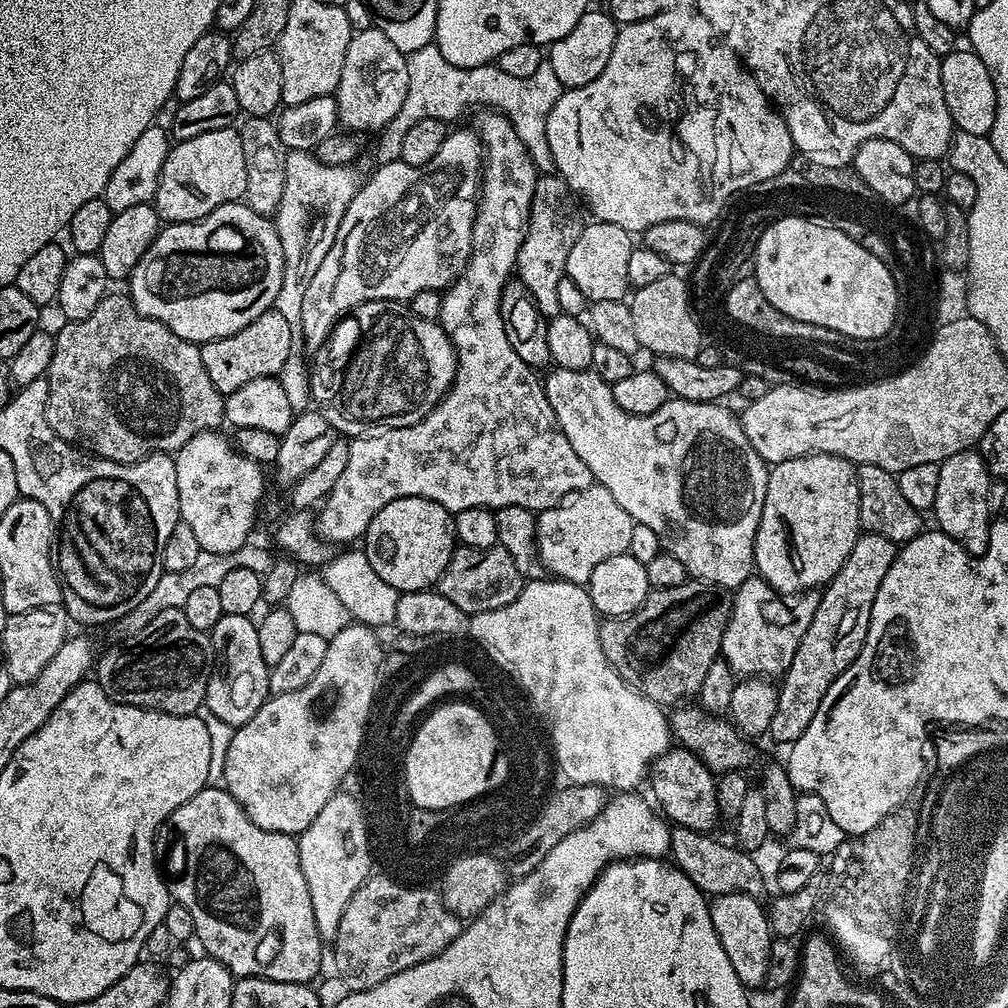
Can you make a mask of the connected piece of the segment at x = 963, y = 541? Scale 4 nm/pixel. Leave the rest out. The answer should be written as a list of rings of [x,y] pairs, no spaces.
[[[976,450],[950,454],[950,458],[943,460],[938,470],[938,494],[931,506],[931,511],[936,512],[935,527],[950,538],[954,538],[954,542],[961,544],[968,551],[969,556],[981,556],[990,542],[994,513],[988,505],[988,495],[993,481],[994,477],[988,473],[986,462]]]

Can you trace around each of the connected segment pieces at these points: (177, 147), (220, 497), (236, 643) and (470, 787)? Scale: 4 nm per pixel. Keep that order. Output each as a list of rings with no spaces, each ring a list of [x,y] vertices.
[[[235,127],[210,130],[198,138],[181,140],[168,149],[168,157],[158,178],[154,207],[161,221],[185,224],[201,220],[223,204],[243,201],[246,190],[246,163],[242,138]]]
[[[223,431],[200,432],[186,446],[174,453],[176,473],[178,474],[178,502],[180,503],[180,519],[198,538],[201,551],[224,555],[238,550],[243,544],[249,543],[252,527],[256,524],[256,511],[259,500],[264,496],[265,469],[246,458],[231,439],[223,436]]]
[[[224,615],[218,618],[218,626],[214,626],[210,633],[218,670],[213,671],[206,686],[203,707],[218,718],[222,718],[222,722],[226,722],[234,730],[250,722],[250,718],[254,718],[254,714],[262,710],[270,695],[268,691],[270,666],[262,658],[256,625],[257,621],[252,616]]]
[[[473,708],[429,711],[418,742],[406,749],[407,758],[408,796],[421,808],[455,810],[477,801],[481,799],[479,788],[485,788],[496,771],[490,730],[486,730]]]

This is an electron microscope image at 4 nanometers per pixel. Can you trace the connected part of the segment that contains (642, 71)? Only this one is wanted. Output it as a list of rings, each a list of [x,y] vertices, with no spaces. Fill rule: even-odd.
[[[668,8],[665,12],[654,14],[642,22],[623,25],[616,33],[614,50],[610,50],[610,62],[606,62],[606,70],[602,70],[602,74],[598,74],[594,82],[586,82],[586,86],[570,88],[563,92],[546,118],[546,142],[550,142],[550,154],[554,154],[558,175],[568,183],[568,187],[583,203],[584,200],[588,203],[588,208],[596,220],[622,226],[622,230],[633,234],[643,234],[657,222],[671,220],[711,225],[711,220],[713,222],[717,219],[723,204],[737,195],[735,192],[748,190],[753,182],[766,182],[783,177],[787,173],[784,171],[787,170],[788,163],[791,162],[792,156],[794,157],[790,130],[772,101],[758,86],[751,72],[744,67],[736,51],[721,40],[714,26],[706,22],[700,12],[688,8]]]

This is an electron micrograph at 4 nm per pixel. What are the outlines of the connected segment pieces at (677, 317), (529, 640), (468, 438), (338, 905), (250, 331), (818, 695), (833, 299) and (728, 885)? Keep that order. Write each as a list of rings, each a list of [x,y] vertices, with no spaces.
[[[670,274],[666,278],[658,278],[651,286],[642,286],[631,293],[628,309],[634,314],[634,334],[638,334],[638,342],[646,353],[653,352],[653,357],[669,356],[670,358],[686,358],[695,360],[699,350],[697,347],[696,325],[692,322],[694,316],[689,316],[687,308],[691,304],[690,286],[682,277]]]
[[[532,578],[525,583],[524,589],[518,594],[514,602],[509,605],[501,606],[496,610],[486,610],[484,613],[474,613],[470,616],[468,622],[467,635],[472,636],[472,640],[477,649],[482,650],[488,647],[489,652],[496,656],[504,667],[510,672],[515,673],[523,685],[527,687],[531,696],[534,697],[538,706],[542,708],[548,718],[549,726],[554,730],[555,744],[563,750],[562,762],[560,763],[560,774],[565,781],[574,784],[598,784],[605,790],[619,790],[620,792],[632,792],[640,783],[645,783],[646,777],[649,775],[650,766],[655,764],[665,752],[668,751],[673,743],[674,737],[670,727],[669,717],[666,715],[665,709],[661,705],[655,704],[652,700],[648,700],[642,695],[637,688],[631,688],[615,670],[610,666],[610,662],[606,658],[606,654],[602,650],[602,642],[600,641],[600,625],[598,613],[594,602],[590,598],[587,587],[583,584],[575,584],[569,580],[558,580],[555,578]]]
[[[480,110],[475,113],[475,116],[476,125],[474,125],[474,131],[480,137],[480,147],[484,150],[484,158],[482,161],[476,217],[472,227],[472,253],[468,259],[468,265],[461,272],[459,278],[449,288],[443,289],[441,295],[442,308],[438,321],[444,327],[444,332],[450,338],[450,342],[456,351],[456,377],[452,383],[452,389],[437,402],[434,410],[430,410],[430,414],[426,414],[418,422],[414,422],[410,426],[402,426],[401,428],[372,430],[365,435],[355,437],[348,444],[346,470],[342,470],[342,478],[338,478],[338,482],[334,482],[334,490],[330,490],[330,494],[324,497],[318,511],[315,513],[316,535],[318,535],[321,541],[330,546],[335,546],[335,544],[348,546],[352,544],[350,543],[351,540],[359,541],[364,533],[367,532],[374,514],[378,514],[378,510],[382,510],[382,506],[386,506],[398,498],[430,498],[430,502],[438,502],[438,506],[442,506],[447,512],[453,514],[462,510],[470,510],[471,508],[491,508],[495,510],[497,508],[505,508],[506,506],[522,506],[523,508],[529,508],[531,512],[539,514],[548,508],[553,508],[559,500],[563,500],[565,496],[572,492],[586,490],[594,483],[590,474],[590,466],[586,466],[586,462],[582,462],[582,458],[578,458],[578,454],[574,454],[574,446],[570,446],[570,442],[566,442],[566,434],[562,434],[562,430],[556,421],[554,410],[550,410],[550,402],[544,393],[544,386],[537,369],[530,367],[526,362],[522,362],[522,358],[518,358],[518,354],[514,354],[514,346],[510,346],[510,338],[506,338],[506,330],[502,326],[502,314],[500,313],[502,290],[514,276],[518,250],[522,246],[524,235],[528,229],[530,202],[534,196],[534,186],[536,185],[538,173],[534,162],[530,158],[530,154],[526,150],[526,146],[522,146],[522,138],[518,138],[514,126],[501,112]]]
[[[332,796],[326,806],[322,806],[322,814],[314,818],[306,830],[298,836],[298,854],[300,855],[300,865],[302,874],[306,878],[306,886],[310,890],[310,902],[314,906],[314,922],[320,931],[320,939],[324,942],[335,941],[338,934],[338,922],[342,922],[342,910],[344,900],[348,900],[350,886],[355,886],[358,877],[368,876],[371,870],[371,859],[367,856],[370,849],[370,828],[368,824],[358,822],[358,809],[356,804],[348,800],[348,796]]]
[[[275,306],[258,314],[250,326],[242,326],[238,334],[230,334],[226,338],[214,338],[200,345],[202,366],[206,366],[206,374],[210,374],[210,382],[222,394],[238,390],[238,386],[246,386],[246,382],[254,382],[254,378],[263,376],[279,377],[282,366],[286,366],[286,358],[290,358],[290,346],[294,333],[290,330],[290,322],[282,318]]]
[[[864,532],[854,542],[854,550],[850,550],[850,558],[836,572],[836,577],[823,589],[820,605],[802,638],[798,642],[798,654],[794,654],[794,662],[790,662],[778,684],[777,709],[773,721],[770,722],[768,732],[778,743],[791,746],[793,742],[810,726],[810,718],[818,714],[818,706],[822,698],[826,698],[826,690],[830,690],[832,683],[852,665],[854,658],[864,645],[864,639],[870,626],[870,610],[874,606],[874,594],[878,594],[878,586],[882,586],[882,578],[886,578],[886,570],[894,562],[898,546],[890,538],[882,538],[873,532]]]
[[[804,220],[774,222],[760,233],[754,251],[754,279],[782,314],[858,339],[872,338],[892,321],[896,288],[890,270],[842,230]]]
[[[673,827],[671,834],[671,859],[677,868],[688,875],[690,882],[694,882],[694,886],[700,888],[701,892],[712,898],[735,892],[757,898],[763,897],[764,876],[760,873],[760,868],[756,865],[755,858],[752,857],[755,855],[751,851],[733,846],[731,843],[729,843],[730,845],[723,844],[722,841],[715,840],[715,835],[707,832],[695,832],[689,828]]]

